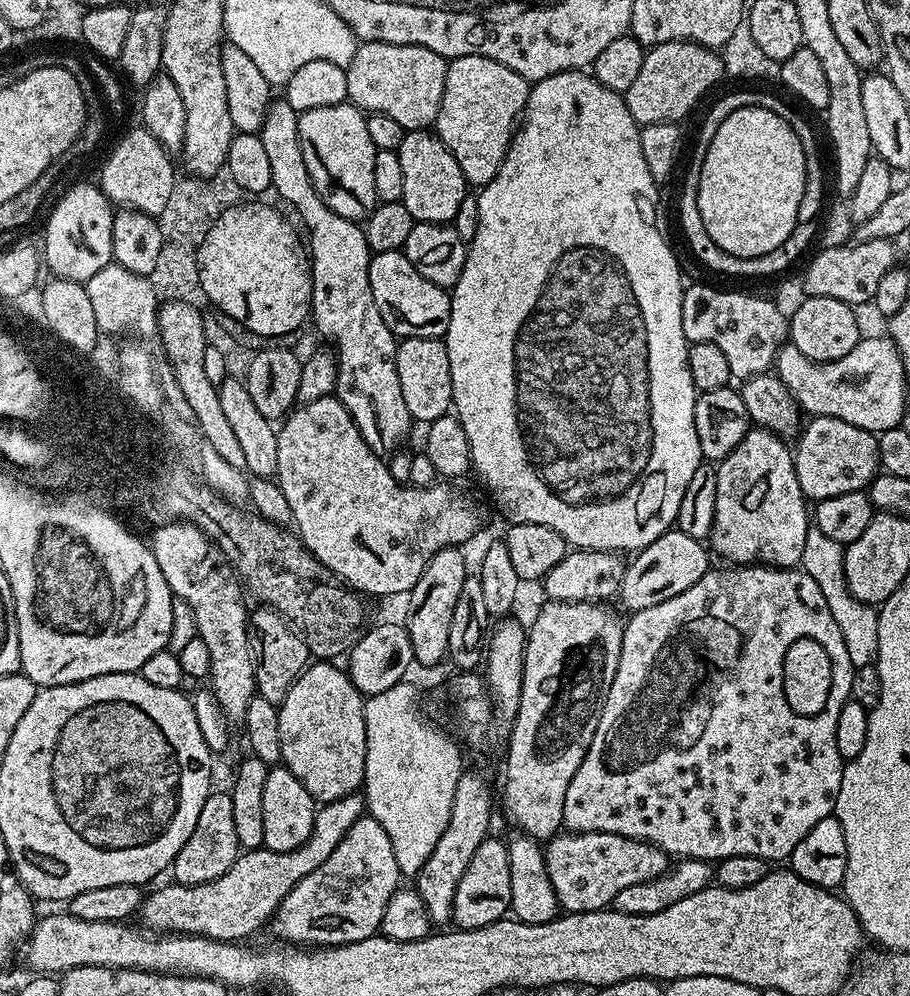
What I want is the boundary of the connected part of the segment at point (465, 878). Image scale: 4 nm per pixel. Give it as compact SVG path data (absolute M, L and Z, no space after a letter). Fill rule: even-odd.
M489 838L482 842L482 846L478 846L478 850L474 850L474 858L470 858L470 866L466 866L466 874L462 874L458 890L454 890L451 923L457 929L490 926L496 920L505 919L509 915L510 906L508 846L503 839Z

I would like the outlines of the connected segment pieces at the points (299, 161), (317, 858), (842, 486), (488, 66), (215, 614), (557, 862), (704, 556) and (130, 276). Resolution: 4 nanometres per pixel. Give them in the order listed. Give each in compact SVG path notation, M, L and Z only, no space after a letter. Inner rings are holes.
M273 99L258 135L270 161L271 191L277 192L304 223L312 266L310 324L312 320L317 334L332 343L330 348L338 370L334 395L346 406L370 450L395 453L405 447L404 439L414 427L414 421L410 410L406 410L406 398L402 398L402 386L398 383L398 337L382 322L374 294L370 294L370 262L374 254L368 248L364 229L357 221L334 214L334 210L322 202L310 178L310 170L306 170L306 158L302 158L298 113L287 100Z
M360 794L338 798L329 804L320 804L314 818L314 830L310 834L308 842L298 846L298 850L275 852L265 847L244 850L236 857L234 866L230 866L230 870L226 870L226 874L222 874L222 878L214 878L214 882L205 884L168 882L165 888L153 887L151 889L153 892L149 891L145 895L144 902L140 906L138 919L141 921L139 920L139 923L147 931L157 934L205 936L211 940L229 942L247 941L247 936L254 935L263 924L265 927L271 921L282 898L286 898L286 894L290 894L290 890L294 890L294 886L298 886L298 882L302 882L302 878L306 878L306 874L314 874L314 870L318 870L318 866L322 866L322 862L326 862L326 858L330 858L330 854L334 854L334 846L338 846L338 842L342 842L346 830L350 830L350 826L354 826L354 822L358 822L358 818L365 815L365 812L364 797Z
M811 417L803 425L796 442L796 477L802 494L809 501L834 498L834 494L865 491L881 471L876 436L858 426L850 426L850 422L842 422L842 418Z
M458 56L449 63L434 131L446 150L454 154L454 162L458 162L458 170L462 170L465 185L483 186L498 174L514 135L514 125L521 119L524 103L528 100L529 87L529 81L524 80L522 74L514 74L510 66L494 62L494 58Z
M187 522L164 523L153 532L156 533L153 534L152 540L150 539L150 547L158 562L158 570L162 570L162 578L166 578L173 597L186 602L186 606L190 606L196 623L196 635L202 638L202 642L206 642L206 647L210 650L208 680L210 681L212 697L216 699L218 706L224 711L224 715L229 721L243 721L246 706L250 706L250 698L257 695L256 660L248 641L250 608L249 605L244 605L245 593L242 591L238 573L232 567L231 560L220 549L219 543L196 524Z
M574 832L571 834L557 834L547 841L544 848L545 868L549 874L550 884L553 887L554 894L557 895L559 907L565 913L569 912L599 912L607 909L611 905L612 900L622 890L626 890L626 886L638 886L638 882L650 882L650 878L658 878L663 872L667 872L670 867L670 857L667 852L663 852L657 844L648 844L645 840L629 840L627 836L619 836L618 834L610 834L609 832Z
M678 530L663 532L654 542L650 542L650 546L641 548L627 561L618 593L619 607L628 614L641 612L650 606L658 606L658 602L666 602L666 598L674 598L674 594L682 594L682 590L690 590L694 582L710 571L708 556L709 549L701 541Z
M115 262L103 266L98 274L90 278L86 287L90 294L90 303L94 305L94 318L101 333L133 332L133 337L149 342L157 339L157 309L158 301L152 281L147 275L132 273Z

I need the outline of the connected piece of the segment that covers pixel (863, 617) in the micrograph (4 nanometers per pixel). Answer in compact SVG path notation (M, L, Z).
M815 526L809 527L800 566L804 572L810 574L810 578L814 579L822 591L834 622L838 623L838 628L842 630L850 662L857 669L875 663L878 650L879 611L873 605L866 604L850 594L849 587L846 586L844 549L842 544L827 538L822 530Z

